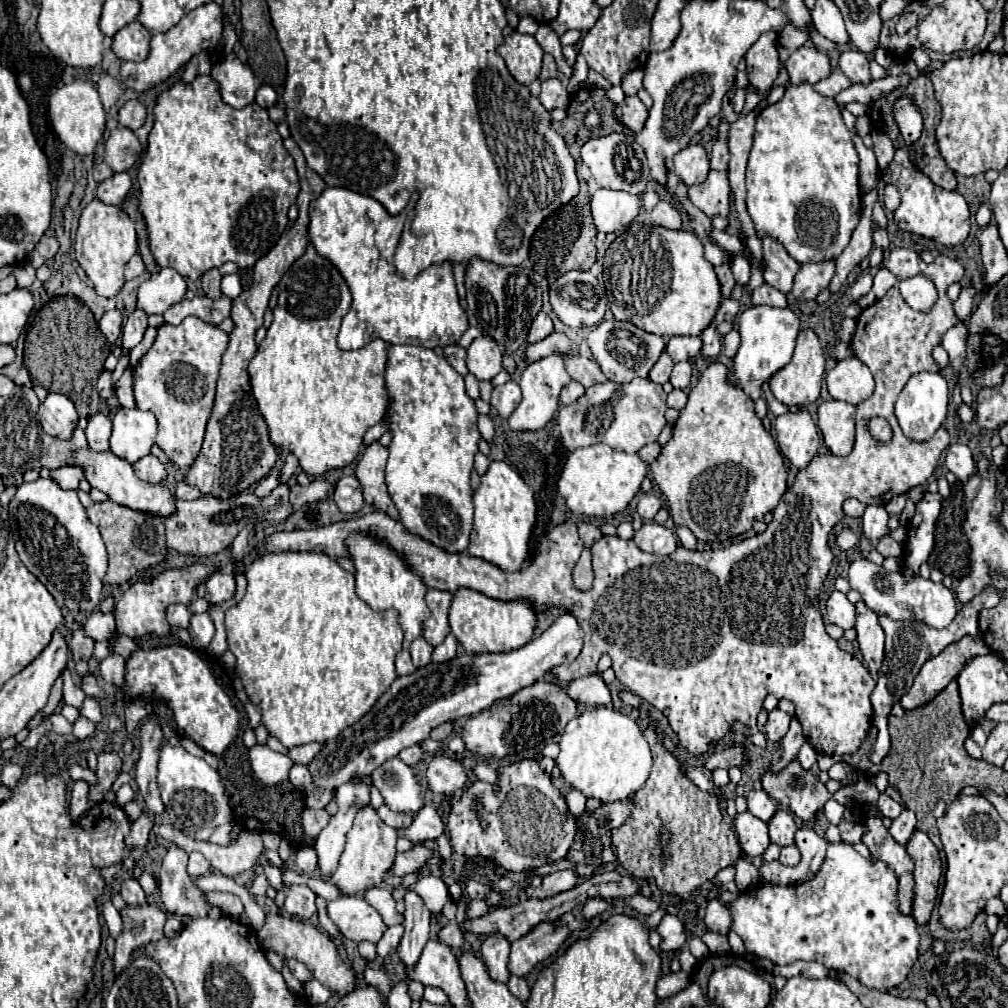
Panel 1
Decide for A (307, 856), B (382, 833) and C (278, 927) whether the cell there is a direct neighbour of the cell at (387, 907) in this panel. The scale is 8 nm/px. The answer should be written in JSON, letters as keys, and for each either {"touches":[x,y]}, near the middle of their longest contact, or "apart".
{"A":"apart","B":{"touches":[373,886]},"C":"apart"}

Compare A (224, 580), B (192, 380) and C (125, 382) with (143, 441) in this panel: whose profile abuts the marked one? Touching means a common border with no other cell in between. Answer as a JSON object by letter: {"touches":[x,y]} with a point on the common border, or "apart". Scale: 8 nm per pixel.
{"A":"apart","B":{"touches":[155,419]},"C":{"touches":[127,407]}}

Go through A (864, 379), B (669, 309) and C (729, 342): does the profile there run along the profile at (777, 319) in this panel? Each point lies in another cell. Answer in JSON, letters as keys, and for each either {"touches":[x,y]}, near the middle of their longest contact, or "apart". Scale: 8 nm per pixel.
{"A":"apart","B":"apart","C":{"touches":[740,341]}}

